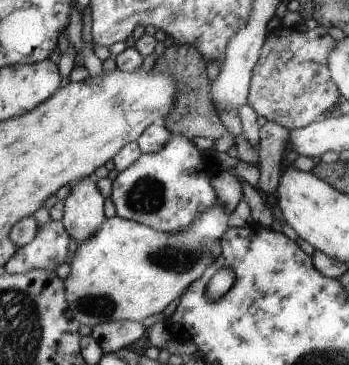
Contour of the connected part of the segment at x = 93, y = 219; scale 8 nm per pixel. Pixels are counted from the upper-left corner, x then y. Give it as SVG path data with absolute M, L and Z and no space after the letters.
M87 176L77 180L66 197L65 225L72 238L84 243L104 225L104 193L99 181Z

